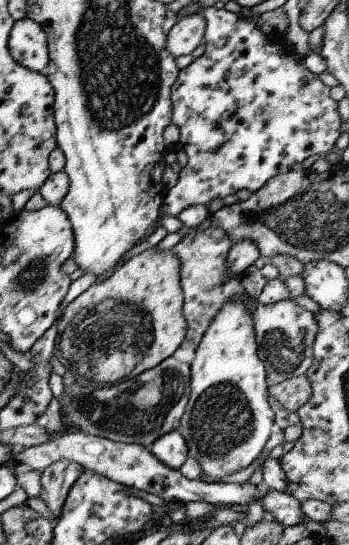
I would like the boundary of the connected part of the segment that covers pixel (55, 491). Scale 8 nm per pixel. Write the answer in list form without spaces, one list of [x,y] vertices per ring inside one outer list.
[[[66,459],[54,461],[40,471],[39,498],[51,511],[54,520],[59,515],[69,488],[82,473],[80,465]]]

